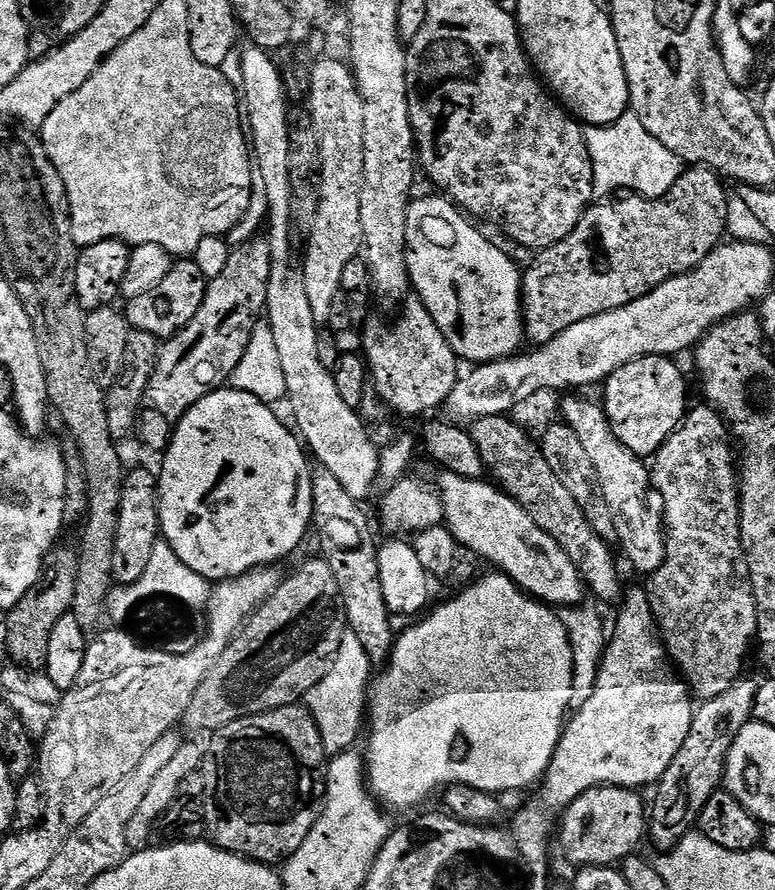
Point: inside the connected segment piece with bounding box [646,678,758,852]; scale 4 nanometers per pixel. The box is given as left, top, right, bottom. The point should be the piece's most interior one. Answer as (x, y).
(697, 772)

